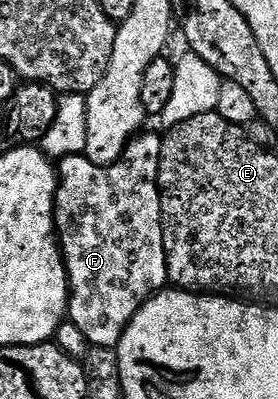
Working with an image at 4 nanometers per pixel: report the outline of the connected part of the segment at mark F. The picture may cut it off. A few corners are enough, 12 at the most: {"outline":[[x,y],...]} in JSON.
{"outline":[[162,135],[60,159],[68,321],[116,347],[166,289]]}

